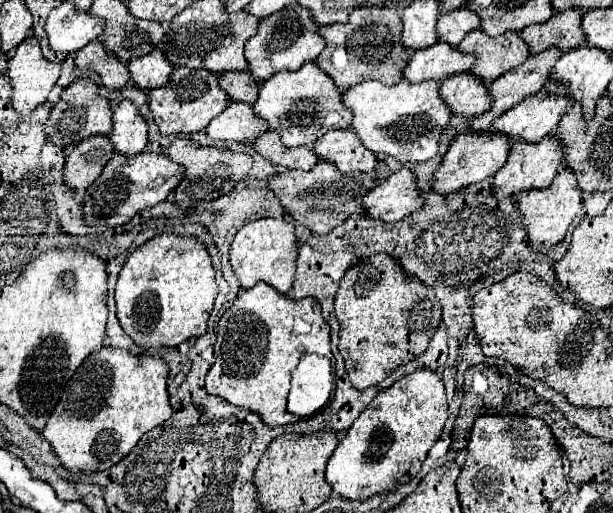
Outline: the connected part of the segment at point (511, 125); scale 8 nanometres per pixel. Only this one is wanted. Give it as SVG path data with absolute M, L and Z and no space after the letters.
M546 92L528 96L516 108L510 108L510 112L498 116L490 130L502 132L510 138L520 136L528 142L538 142L556 130L570 102L570 96L556 96Z

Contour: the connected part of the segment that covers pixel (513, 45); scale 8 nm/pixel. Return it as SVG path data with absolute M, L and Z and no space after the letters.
M480 28L468 32L466 38L458 44L458 50L476 54L476 64L472 72L480 76L486 84L518 68L530 56L530 48L518 32L504 32L500 38L492 40Z

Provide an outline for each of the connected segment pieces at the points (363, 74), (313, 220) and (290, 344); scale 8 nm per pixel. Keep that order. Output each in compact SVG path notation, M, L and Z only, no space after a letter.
M360 6L350 14L346 24L330 24L320 28L326 48L314 60L322 70L326 70L338 88L348 90L364 80L380 80L384 84L398 84L402 80L402 70L406 68L414 50L406 48L402 40L402 20L394 8Z
M320 160L314 166L314 170L308 170L308 172L282 170L270 176L268 184L278 194L282 206L294 216L296 222L304 224L314 234L326 234L338 224L342 224L346 218L360 216L366 212L366 208L362 208L362 200L376 186L376 180L372 174L366 174L366 172L342 174L338 172L336 164Z
M258 282L254 288L242 290L218 322L218 340L214 344L216 362L206 376L206 390L234 406L250 408L268 426L296 422L298 416L286 410L290 372L308 352L334 362L330 326L322 318L320 304L314 298L292 300L266 282Z

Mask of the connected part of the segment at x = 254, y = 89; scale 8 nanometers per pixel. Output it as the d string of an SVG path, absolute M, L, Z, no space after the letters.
M248 70L242 72L224 72L220 74L220 86L228 92L232 100L240 100L246 104L254 104L260 92L260 84L250 78Z

